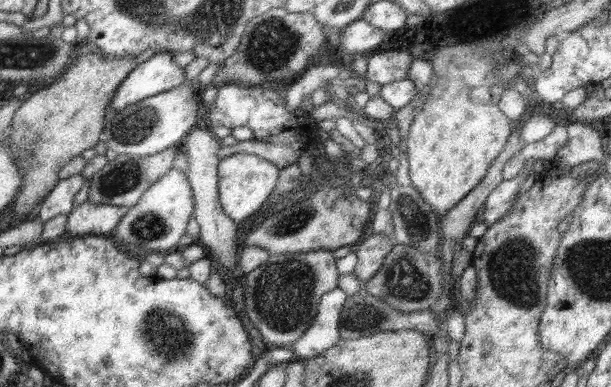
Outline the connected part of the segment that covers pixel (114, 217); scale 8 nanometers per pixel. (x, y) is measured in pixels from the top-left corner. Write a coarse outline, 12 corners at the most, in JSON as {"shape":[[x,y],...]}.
{"shape":[[77,202],[66,214],[72,236],[106,236],[125,206]]}

